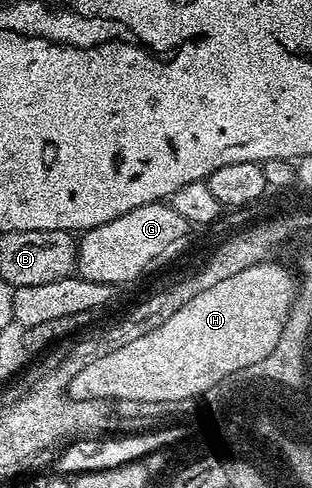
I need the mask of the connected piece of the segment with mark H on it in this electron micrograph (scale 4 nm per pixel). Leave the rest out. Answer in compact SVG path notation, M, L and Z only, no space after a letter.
M256 265L247 267L247 271L239 271L239 275L231 275L231 279L223 279L223 283L215 283L215 287L207 287L207 291L199 291L199 295L195 295L191 303L183 303L183 307L179 307L179 311L175 311L175 315L171 315L163 327L143 335L143 339L127 343L127 347L94 357L72 379L68 396L75 401L135 399L159 403L184 401L215 387L224 376L265 359L279 343L293 303L287 303L285 307L285 301L275 301L271 295L275 287L277 285L269 277L259 275L259 266Z

